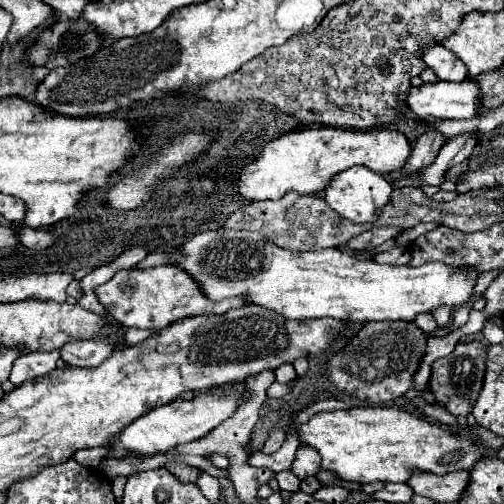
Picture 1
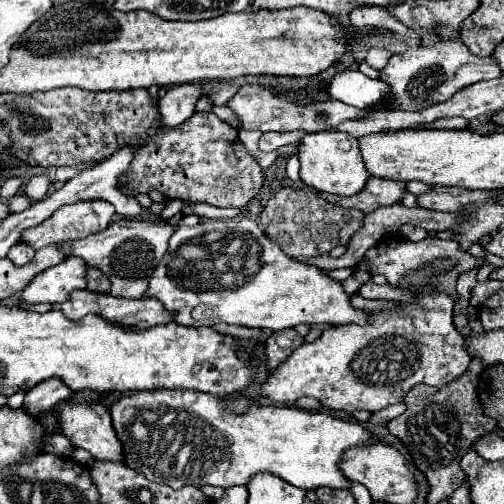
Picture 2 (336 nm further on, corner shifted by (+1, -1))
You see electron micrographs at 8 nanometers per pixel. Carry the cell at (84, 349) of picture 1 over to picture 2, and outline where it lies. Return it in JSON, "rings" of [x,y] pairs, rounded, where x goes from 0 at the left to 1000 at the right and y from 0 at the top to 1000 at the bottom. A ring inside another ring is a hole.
{"rings":[[[103,748],[103,752],[83,756],[79,764],[63,768],[52,780],[48,812],[56,812],[63,823],[75,823],[83,815],[103,812],[111,804],[111,796],[127,796],[139,784],[143,784],[143,772],[135,772],[135,764],[127,764],[127,756],[119,756],[115,748]]]}

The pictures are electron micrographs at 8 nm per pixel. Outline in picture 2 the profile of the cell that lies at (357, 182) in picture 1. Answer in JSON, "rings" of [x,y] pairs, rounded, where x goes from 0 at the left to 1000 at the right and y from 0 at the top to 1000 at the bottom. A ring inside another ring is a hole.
{"rings":[[[635,260],[635,264],[611,264],[591,296],[591,315],[595,315],[595,351],[599,359],[627,375],[631,383],[655,383],[671,391],[694,391],[706,387],[722,375],[730,359],[730,339],[718,323],[714,300],[710,300],[710,280],[694,272],[690,264],[671,264],[671,260]]]}

